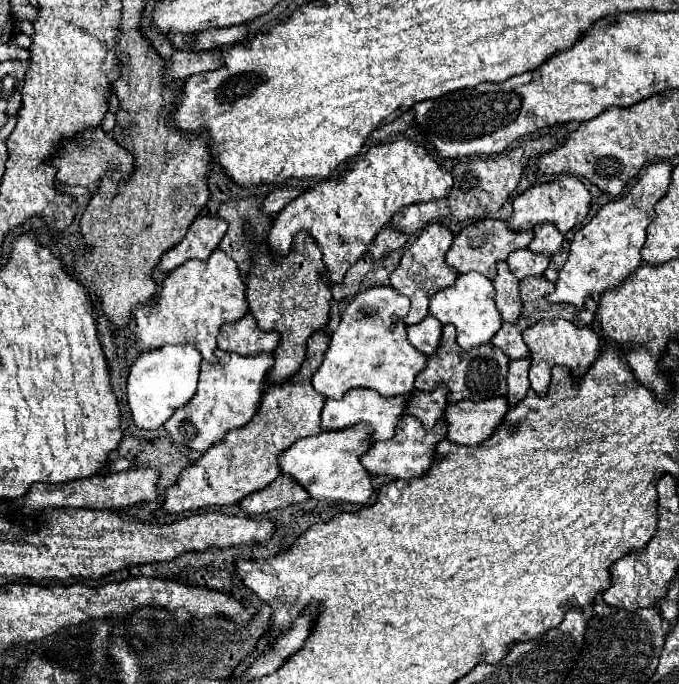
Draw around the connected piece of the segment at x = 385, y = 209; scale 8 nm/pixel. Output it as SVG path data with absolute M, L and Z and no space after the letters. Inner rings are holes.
M407 138L377 144L341 178L327 178L289 202L277 214L267 242L275 254L285 256L293 236L307 230L323 252L323 262L327 266L325 276L331 282L343 282L345 272L367 252L367 246L399 208L445 198L451 186L453 176L441 170L423 144L415 144Z

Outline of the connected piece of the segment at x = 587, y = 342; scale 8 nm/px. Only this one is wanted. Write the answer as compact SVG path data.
M541 320L533 326L529 326L523 332L523 340L531 350L531 370L529 370L529 380L531 380L531 388L537 394L547 392L549 388L549 378L551 378L551 368L555 364L563 364L567 366L571 372L575 372L577 378L581 378L585 374L585 370L593 364L593 360L599 354L599 336L587 328L587 326L575 326L569 320Z

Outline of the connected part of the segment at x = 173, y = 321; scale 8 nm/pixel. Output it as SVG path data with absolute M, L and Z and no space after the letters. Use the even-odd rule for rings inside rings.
M215 248L207 262L189 260L171 270L161 286L157 304L147 304L137 310L137 346L141 352L147 352L167 344L191 344L207 362L215 362L221 324L237 322L245 314L245 284L237 264L221 248Z

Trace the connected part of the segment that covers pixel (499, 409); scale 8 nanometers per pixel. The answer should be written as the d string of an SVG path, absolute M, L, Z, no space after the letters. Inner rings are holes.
M505 396L483 402L461 400L457 404L449 404L445 410L449 430L447 440L463 446L481 446L493 436L493 430L503 422L507 410L509 402Z

